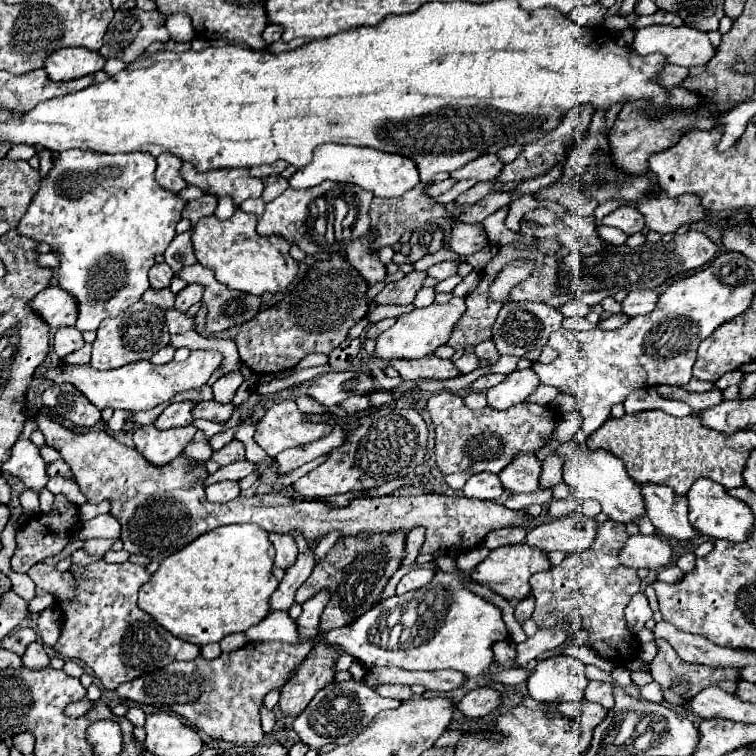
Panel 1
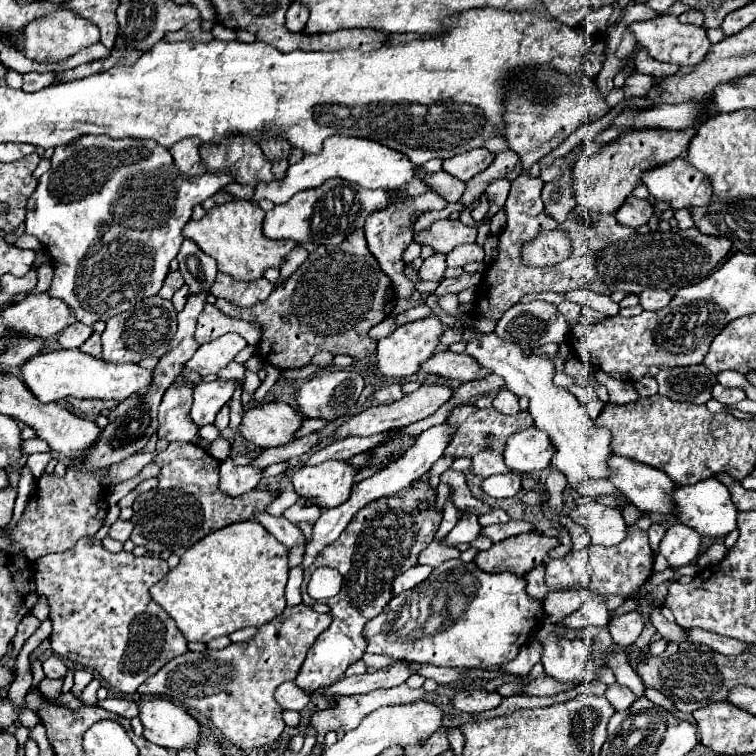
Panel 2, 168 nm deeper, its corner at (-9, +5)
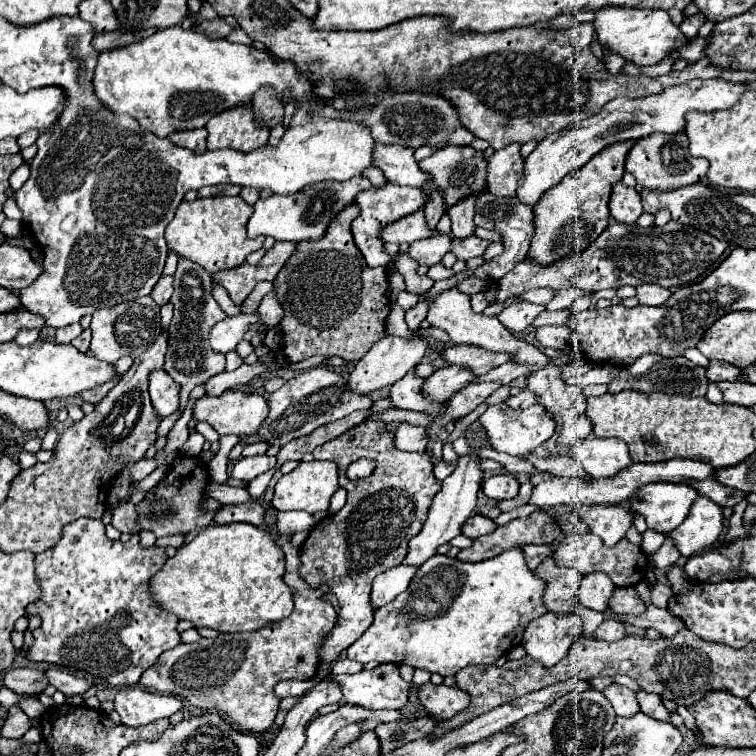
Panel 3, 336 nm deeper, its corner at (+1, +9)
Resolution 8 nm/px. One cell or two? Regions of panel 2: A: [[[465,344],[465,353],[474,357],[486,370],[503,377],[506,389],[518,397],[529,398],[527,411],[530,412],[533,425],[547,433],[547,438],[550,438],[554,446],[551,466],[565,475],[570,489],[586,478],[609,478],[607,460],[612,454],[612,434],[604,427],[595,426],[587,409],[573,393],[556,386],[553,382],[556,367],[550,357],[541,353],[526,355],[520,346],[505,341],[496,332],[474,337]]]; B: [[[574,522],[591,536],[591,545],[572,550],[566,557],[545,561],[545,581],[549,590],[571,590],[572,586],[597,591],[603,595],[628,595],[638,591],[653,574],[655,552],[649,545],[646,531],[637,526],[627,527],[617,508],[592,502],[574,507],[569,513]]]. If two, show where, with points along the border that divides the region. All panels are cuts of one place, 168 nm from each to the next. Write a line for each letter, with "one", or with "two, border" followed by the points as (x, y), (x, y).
A: one
B: two, border (627, 527), (625, 536), (618, 544), (591, 544)

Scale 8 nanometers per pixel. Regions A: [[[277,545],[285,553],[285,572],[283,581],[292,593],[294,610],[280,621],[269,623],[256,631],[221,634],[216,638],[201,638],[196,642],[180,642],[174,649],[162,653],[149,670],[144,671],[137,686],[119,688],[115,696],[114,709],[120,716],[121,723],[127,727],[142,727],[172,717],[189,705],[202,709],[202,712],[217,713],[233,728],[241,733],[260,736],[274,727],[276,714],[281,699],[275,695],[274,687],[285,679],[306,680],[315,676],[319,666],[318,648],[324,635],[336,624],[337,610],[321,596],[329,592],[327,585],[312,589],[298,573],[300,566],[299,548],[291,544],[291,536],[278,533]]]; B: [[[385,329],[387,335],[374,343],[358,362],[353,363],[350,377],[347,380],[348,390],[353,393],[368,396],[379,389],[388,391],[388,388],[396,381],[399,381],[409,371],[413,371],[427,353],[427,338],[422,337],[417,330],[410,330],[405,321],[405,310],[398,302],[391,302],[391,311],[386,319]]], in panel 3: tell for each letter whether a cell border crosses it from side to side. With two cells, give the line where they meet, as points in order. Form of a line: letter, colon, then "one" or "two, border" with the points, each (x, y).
A: two, border (137, 686), (150, 692), (175, 695), (184, 704)
B: two, border (411, 330), (407, 337), (393, 333), (387, 334)

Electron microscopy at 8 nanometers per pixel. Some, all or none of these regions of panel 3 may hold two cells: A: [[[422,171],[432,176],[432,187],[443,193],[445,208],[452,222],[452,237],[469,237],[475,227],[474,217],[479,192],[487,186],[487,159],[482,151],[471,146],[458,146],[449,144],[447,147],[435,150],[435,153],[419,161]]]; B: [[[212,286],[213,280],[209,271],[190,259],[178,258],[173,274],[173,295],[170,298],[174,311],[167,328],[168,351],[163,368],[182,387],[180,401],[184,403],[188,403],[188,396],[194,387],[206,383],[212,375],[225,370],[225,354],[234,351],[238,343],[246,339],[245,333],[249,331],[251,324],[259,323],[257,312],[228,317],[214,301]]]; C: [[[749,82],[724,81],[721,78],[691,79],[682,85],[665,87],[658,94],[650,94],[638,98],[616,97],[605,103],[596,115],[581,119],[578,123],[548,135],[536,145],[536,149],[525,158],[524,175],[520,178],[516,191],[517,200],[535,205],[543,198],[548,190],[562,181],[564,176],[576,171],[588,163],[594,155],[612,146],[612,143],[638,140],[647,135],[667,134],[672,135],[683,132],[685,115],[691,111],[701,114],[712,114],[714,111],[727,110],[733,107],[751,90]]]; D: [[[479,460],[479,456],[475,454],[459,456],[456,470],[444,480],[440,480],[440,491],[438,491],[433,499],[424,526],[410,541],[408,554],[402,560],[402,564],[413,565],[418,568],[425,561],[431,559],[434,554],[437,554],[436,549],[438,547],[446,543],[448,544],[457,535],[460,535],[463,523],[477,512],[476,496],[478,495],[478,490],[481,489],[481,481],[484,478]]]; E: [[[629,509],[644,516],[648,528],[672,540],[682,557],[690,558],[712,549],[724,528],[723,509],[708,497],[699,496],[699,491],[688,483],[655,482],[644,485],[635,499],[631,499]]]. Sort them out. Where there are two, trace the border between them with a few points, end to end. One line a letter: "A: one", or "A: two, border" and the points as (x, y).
A: two, border (478, 194), (474, 192), (465, 195), (447, 208)
B: two, border (226, 315), (209, 331), (208, 335), (208, 345), (216, 352), (224, 354)
C: one
D: one
E: two, border (699, 496), (692, 504), (683, 521), (664, 533)

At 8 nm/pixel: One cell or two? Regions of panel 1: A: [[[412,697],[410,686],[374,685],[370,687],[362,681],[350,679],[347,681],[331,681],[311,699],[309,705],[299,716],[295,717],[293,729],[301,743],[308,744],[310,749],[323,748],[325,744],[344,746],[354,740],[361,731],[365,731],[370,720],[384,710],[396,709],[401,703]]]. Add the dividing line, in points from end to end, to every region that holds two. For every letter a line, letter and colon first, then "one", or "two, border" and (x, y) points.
A: two, border (372, 689), (380, 695), (393, 697), (402, 702)

